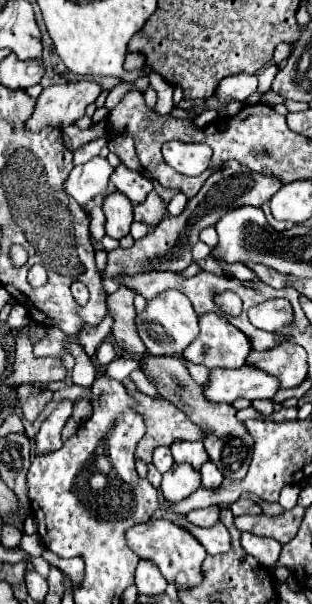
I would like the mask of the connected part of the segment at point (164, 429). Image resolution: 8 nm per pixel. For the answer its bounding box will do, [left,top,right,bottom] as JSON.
[123,377,205,463]

